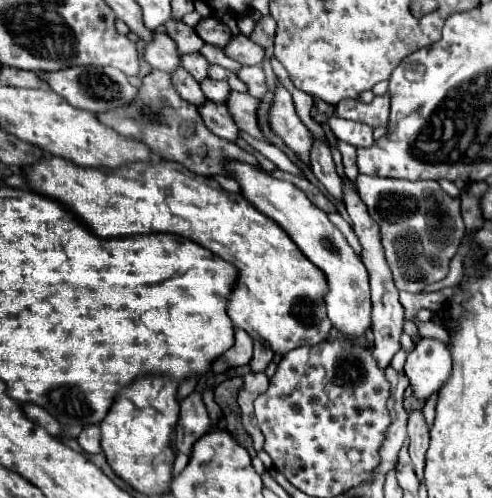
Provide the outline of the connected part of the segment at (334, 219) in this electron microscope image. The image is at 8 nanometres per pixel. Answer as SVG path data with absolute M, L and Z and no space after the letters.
M329 213L329 221L331 221L331 223L333 223L341 233L343 233L354 251L360 255L361 245L352 227L341 217L341 215L339 215L339 213Z

